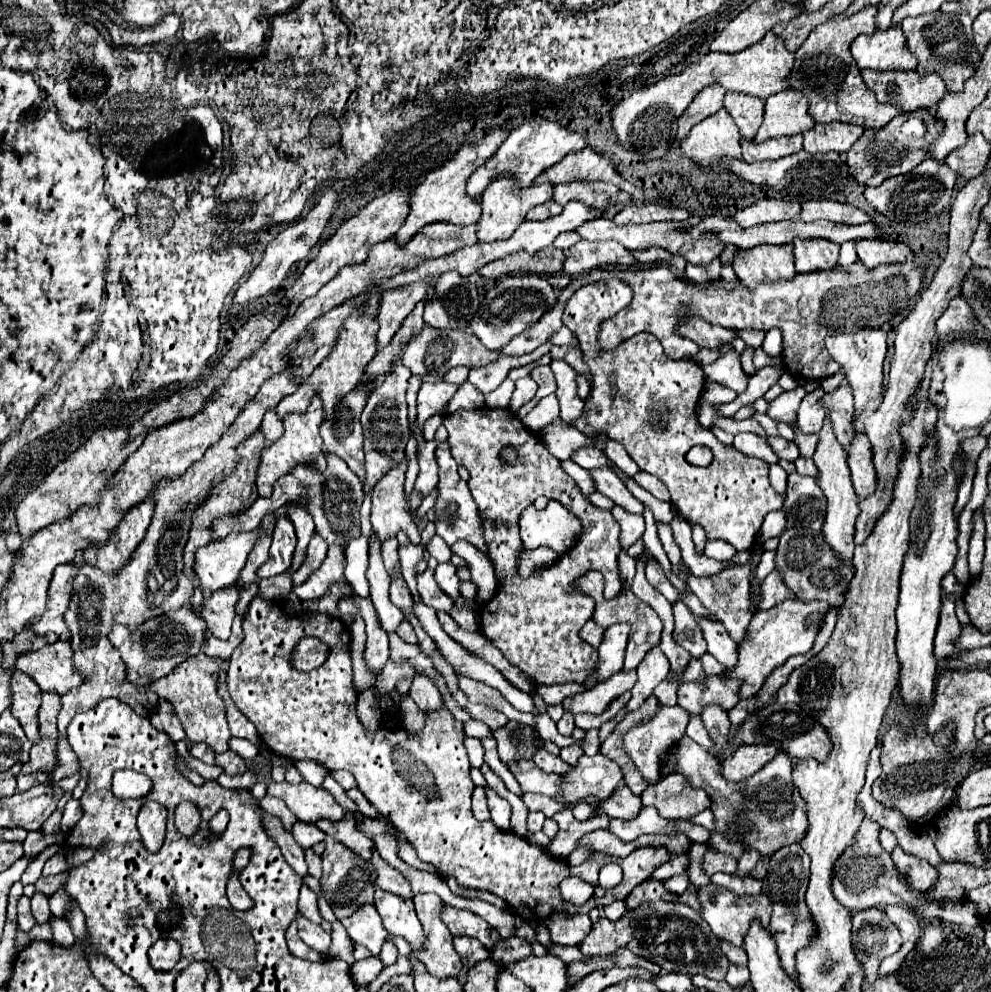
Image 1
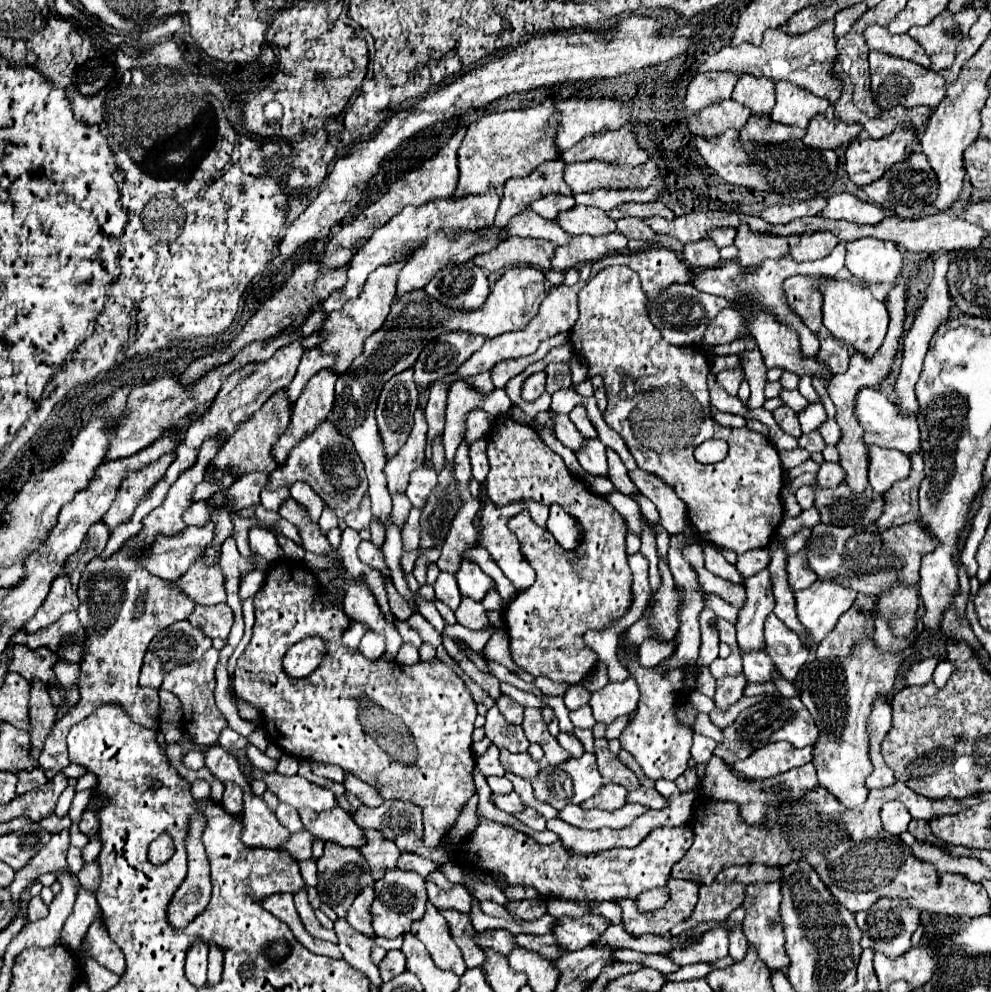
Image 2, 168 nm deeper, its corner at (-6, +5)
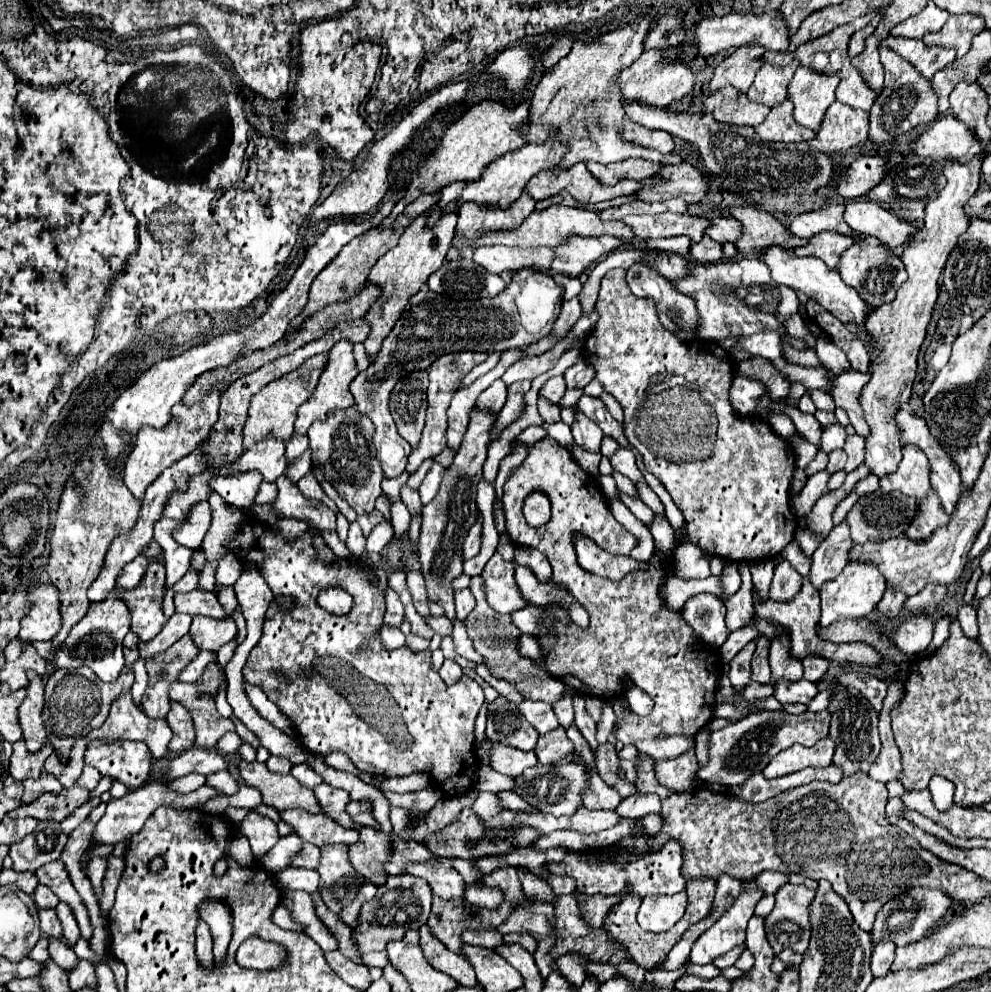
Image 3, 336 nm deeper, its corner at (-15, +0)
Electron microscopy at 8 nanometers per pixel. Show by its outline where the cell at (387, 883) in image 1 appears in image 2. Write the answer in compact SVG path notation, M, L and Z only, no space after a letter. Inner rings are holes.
M373 828L363 830L367 844L359 850L363 854L363 858L367 860L367 864L371 866L371 872L375 870L391 870L397 868L397 860L401 856L399 848L395 848L395 844L391 840L385 840L381 832L375 832Z

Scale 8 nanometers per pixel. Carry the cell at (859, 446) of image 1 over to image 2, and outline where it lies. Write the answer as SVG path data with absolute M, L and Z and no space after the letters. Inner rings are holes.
M869 446L869 460L869 482L879 496L883 496L897 480L903 480L911 470L909 456L891 448Z

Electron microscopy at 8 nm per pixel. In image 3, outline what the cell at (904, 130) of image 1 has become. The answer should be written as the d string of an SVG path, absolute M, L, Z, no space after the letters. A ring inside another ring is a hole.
M862 155L862 157L858 157L846 169L846 175L840 179L838 193L846 199L854 199L854 197L860 197L860 195L868 193L884 177L886 163L888 163L886 157L880 157L880 155Z

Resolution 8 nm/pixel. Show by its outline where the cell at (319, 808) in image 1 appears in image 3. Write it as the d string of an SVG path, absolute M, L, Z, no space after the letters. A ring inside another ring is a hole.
M242 761L238 767L246 785L254 785L262 791L264 805L270 805L278 811L306 809L310 813L322 813L320 801L316 799L314 791L302 785L290 773L288 775L272 773L264 763L258 763L258 761L254 763Z

